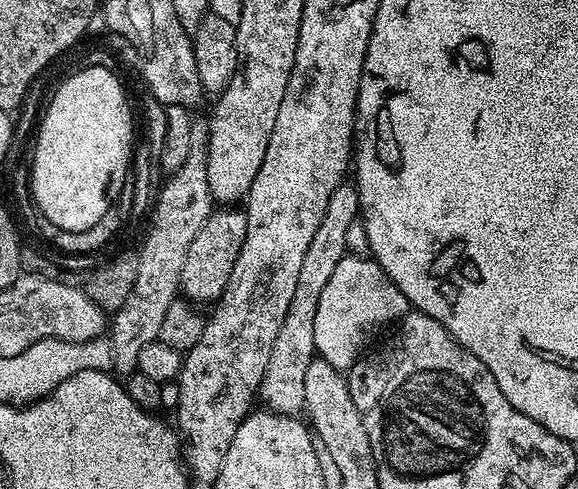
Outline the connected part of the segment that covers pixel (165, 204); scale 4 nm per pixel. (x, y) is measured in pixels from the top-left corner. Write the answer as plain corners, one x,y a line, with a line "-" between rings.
199,121
191,124
191,152
185,165
181,165
181,169
173,172
168,179
171,180
164,185
155,203
151,228
143,239
143,248
137,251
137,281
133,281
133,290
129,297
125,297
125,305
114,312
109,325
111,366
119,377
132,375
137,369
141,349
158,340
161,321
165,321
169,305
173,305
181,291
181,269
185,269
189,245
193,245
193,237
197,237
201,225
205,225
213,210
207,176
207,127

